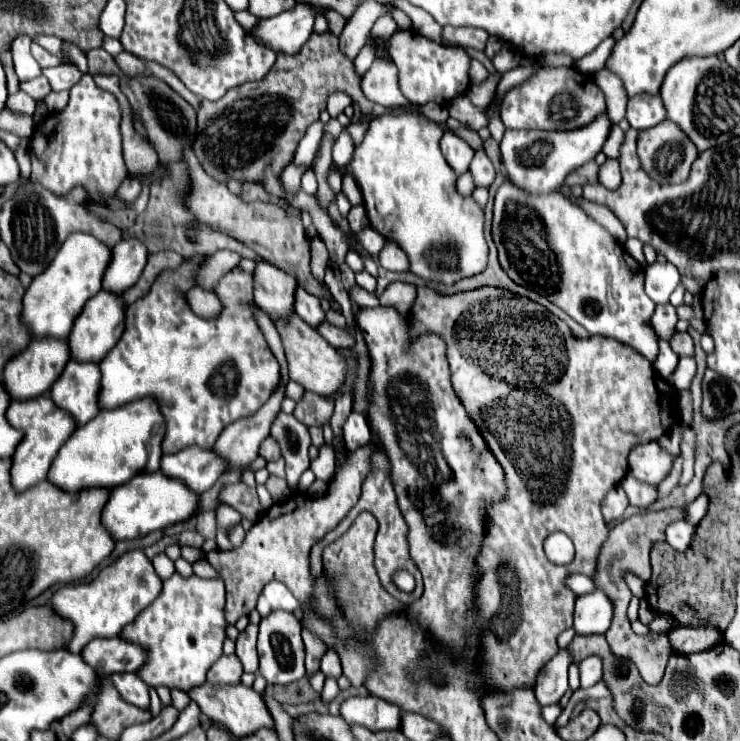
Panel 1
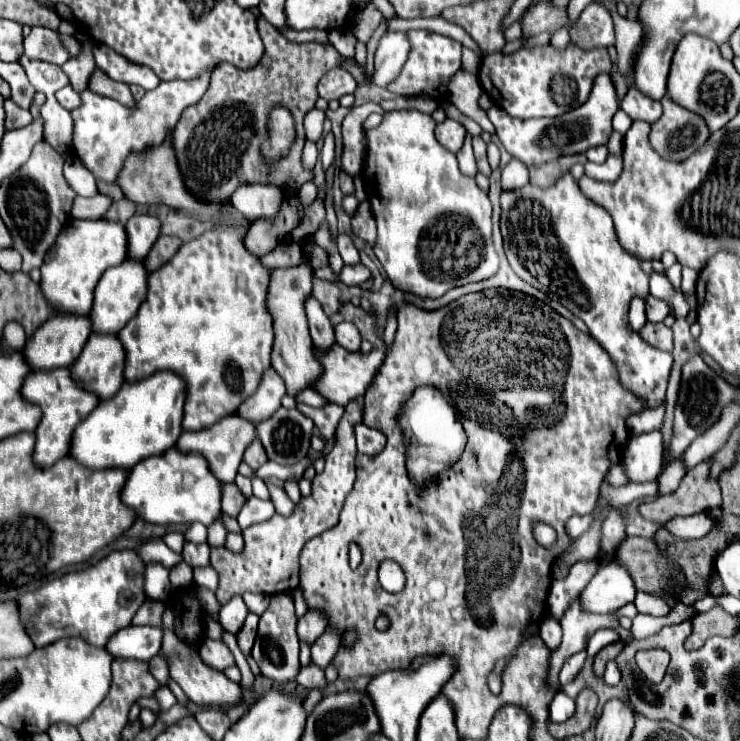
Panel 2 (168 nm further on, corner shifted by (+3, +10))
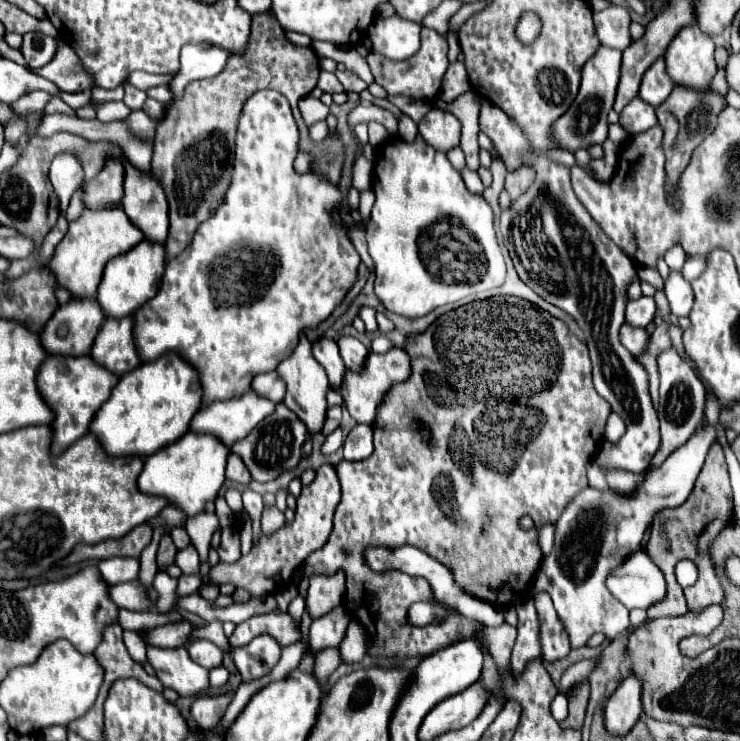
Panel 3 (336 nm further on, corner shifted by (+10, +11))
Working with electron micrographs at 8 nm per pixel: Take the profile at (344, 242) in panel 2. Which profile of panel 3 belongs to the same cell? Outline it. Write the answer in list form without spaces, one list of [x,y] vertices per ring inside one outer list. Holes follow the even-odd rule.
[[[256,91],[244,103],[242,113],[238,117],[238,133],[236,133],[236,147],[234,147],[234,173],[232,173],[230,187],[224,195],[224,203],[220,205],[220,209],[216,209],[216,213],[208,221],[204,221],[198,227],[194,239],[192,239],[192,245],[188,249],[184,249],[184,253],[180,253],[180,257],[172,259],[166,265],[166,273],[162,277],[162,285],[160,285],[160,291],[156,293],[156,297],[152,297],[148,303],[144,303],[134,313],[134,319],[136,319],[134,339],[136,339],[136,347],[138,347],[142,361],[154,361],[160,355],[164,355],[166,351],[176,351],[180,357],[184,357],[190,365],[194,365],[198,369],[202,389],[204,389],[204,397],[202,397],[204,405],[218,401],[218,399],[224,401],[224,399],[240,397],[240,393],[250,389],[250,381],[254,375],[274,371],[280,361],[284,361],[286,357],[292,355],[294,347],[300,341],[300,335],[310,329],[316,329],[322,321],[326,321],[330,317],[330,313],[344,301],[346,293],[352,289],[352,285],[358,279],[360,255],[356,253],[356,249],[348,237],[348,231],[344,227],[338,227],[332,217],[334,211],[340,211],[344,197],[338,191],[338,187],[332,185],[326,177],[322,177],[318,173],[298,175],[294,171],[298,143],[300,143],[300,133],[298,133],[298,127],[296,127],[296,121],[292,117],[286,97],[276,91]]]

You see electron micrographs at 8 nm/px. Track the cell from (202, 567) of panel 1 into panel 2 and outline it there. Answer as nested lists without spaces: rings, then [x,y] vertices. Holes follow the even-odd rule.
[[[203,566],[203,568],[193,568],[195,572],[195,584],[203,586],[203,588],[209,588],[209,590],[217,590],[217,584],[219,584],[219,574],[215,572],[215,568],[211,566]]]

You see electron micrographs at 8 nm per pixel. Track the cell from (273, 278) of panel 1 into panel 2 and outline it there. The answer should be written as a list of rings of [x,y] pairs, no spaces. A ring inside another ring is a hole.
[[[307,262],[283,270],[271,270],[271,282],[267,288],[267,310],[271,310],[271,318],[275,318],[275,342],[271,352],[273,368],[281,374],[287,386],[287,394],[295,396],[299,390],[309,388],[321,374],[321,364],[313,356],[313,342],[307,328],[307,316],[303,302],[311,294],[311,266]]]

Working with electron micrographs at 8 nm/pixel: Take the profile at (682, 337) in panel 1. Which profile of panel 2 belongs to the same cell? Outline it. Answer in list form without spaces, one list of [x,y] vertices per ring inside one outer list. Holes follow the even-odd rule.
[[[647,322],[639,334],[643,340],[651,342],[659,350],[667,350],[667,352],[673,350],[673,330],[667,328],[663,322],[661,324]]]

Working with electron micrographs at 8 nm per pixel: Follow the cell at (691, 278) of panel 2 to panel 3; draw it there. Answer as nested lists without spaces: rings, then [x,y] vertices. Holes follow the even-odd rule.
[[[692,255],[692,257],[688,257],[688,261],[684,263],[684,277],[686,279],[696,279],[696,277],[700,277],[700,273],[704,271],[704,265],[706,265],[706,259],[708,259],[708,255]]]

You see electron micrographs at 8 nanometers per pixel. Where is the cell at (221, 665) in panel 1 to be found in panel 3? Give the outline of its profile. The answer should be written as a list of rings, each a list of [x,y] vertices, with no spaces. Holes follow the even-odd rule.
[[[194,639],[186,645],[186,649],[188,649],[188,655],[192,657],[192,661],[202,665],[204,669],[212,669],[212,667],[222,665],[222,657],[224,657],[222,649],[206,639]]]

